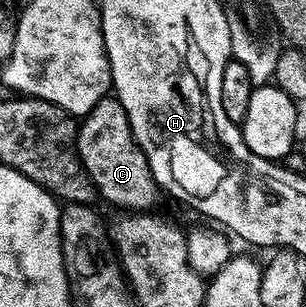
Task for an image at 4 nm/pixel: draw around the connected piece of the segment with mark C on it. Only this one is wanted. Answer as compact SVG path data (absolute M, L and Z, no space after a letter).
M114 96L101 98L81 122L76 157L90 178L97 197L114 206L126 206L122 208L131 208L136 212L151 207L148 205L153 202L156 193L154 177L144 152L132 136L132 128L118 99Z

